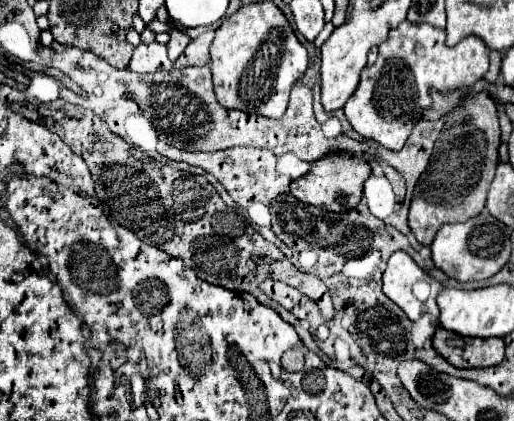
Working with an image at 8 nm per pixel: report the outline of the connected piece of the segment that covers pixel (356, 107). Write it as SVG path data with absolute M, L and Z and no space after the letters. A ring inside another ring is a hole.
M404 20L398 28L388 32L388 38L380 44L378 60L362 70L356 92L344 104L344 114L360 136L376 140L390 150L400 150L404 148L414 124L422 118L422 112L432 106L430 90L448 94L458 88L470 88L476 80L484 78L484 74L488 72L488 46L480 38L470 36L464 38L454 48L448 48L444 44L444 38L446 38L444 30L432 28L430 24L412 24L408 20Z

